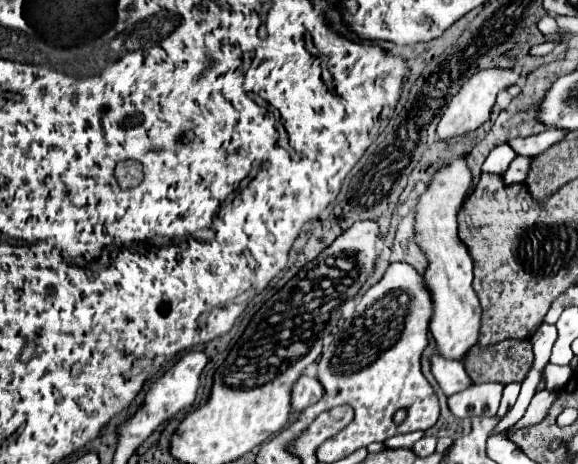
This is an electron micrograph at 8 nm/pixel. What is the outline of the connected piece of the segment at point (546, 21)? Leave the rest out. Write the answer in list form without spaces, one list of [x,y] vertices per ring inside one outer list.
[[[544,16],[538,20],[538,30],[544,34],[544,36],[550,36],[554,38],[558,34],[558,26],[556,26],[556,20],[552,16]]]

